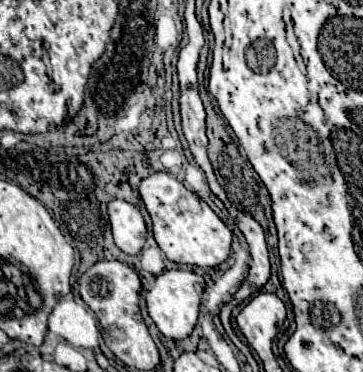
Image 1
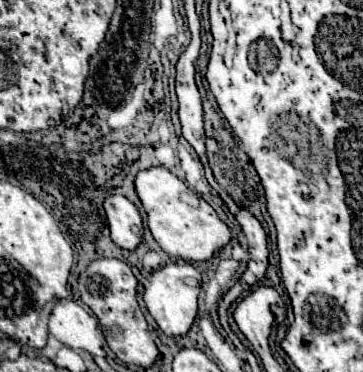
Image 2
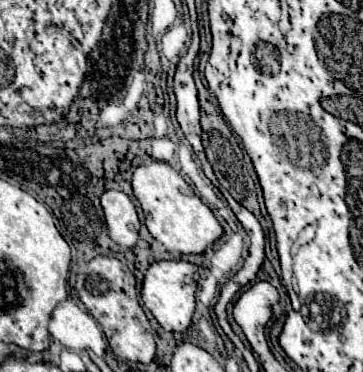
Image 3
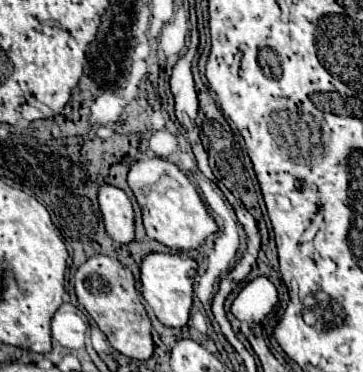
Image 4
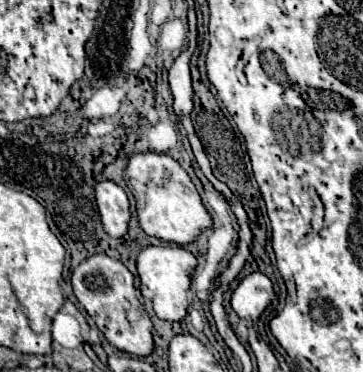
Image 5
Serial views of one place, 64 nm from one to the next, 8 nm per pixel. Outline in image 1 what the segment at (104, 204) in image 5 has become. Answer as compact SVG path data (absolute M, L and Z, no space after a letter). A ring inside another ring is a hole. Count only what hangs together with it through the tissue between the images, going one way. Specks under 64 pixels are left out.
M110 200L108 216L116 246L126 254L138 254L146 242L146 224L140 210L126 200Z

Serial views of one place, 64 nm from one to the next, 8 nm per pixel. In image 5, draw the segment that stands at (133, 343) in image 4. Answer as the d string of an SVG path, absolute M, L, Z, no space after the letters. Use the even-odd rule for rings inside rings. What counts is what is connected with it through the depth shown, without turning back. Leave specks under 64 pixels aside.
M94 254L86 258L72 272L72 288L78 302L84 306L84 310L112 346L134 356L148 356L152 352L154 342L150 316L136 298L134 276L120 260L114 260L106 254Z

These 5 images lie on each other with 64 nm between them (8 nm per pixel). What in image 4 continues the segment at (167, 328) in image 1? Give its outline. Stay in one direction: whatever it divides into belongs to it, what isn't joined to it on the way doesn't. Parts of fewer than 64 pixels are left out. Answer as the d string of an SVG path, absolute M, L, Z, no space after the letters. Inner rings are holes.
M150 252L142 258L142 264L140 264L142 296L162 324L172 328L182 328L188 322L196 268L198 264L194 258L186 254L178 254L178 252Z

